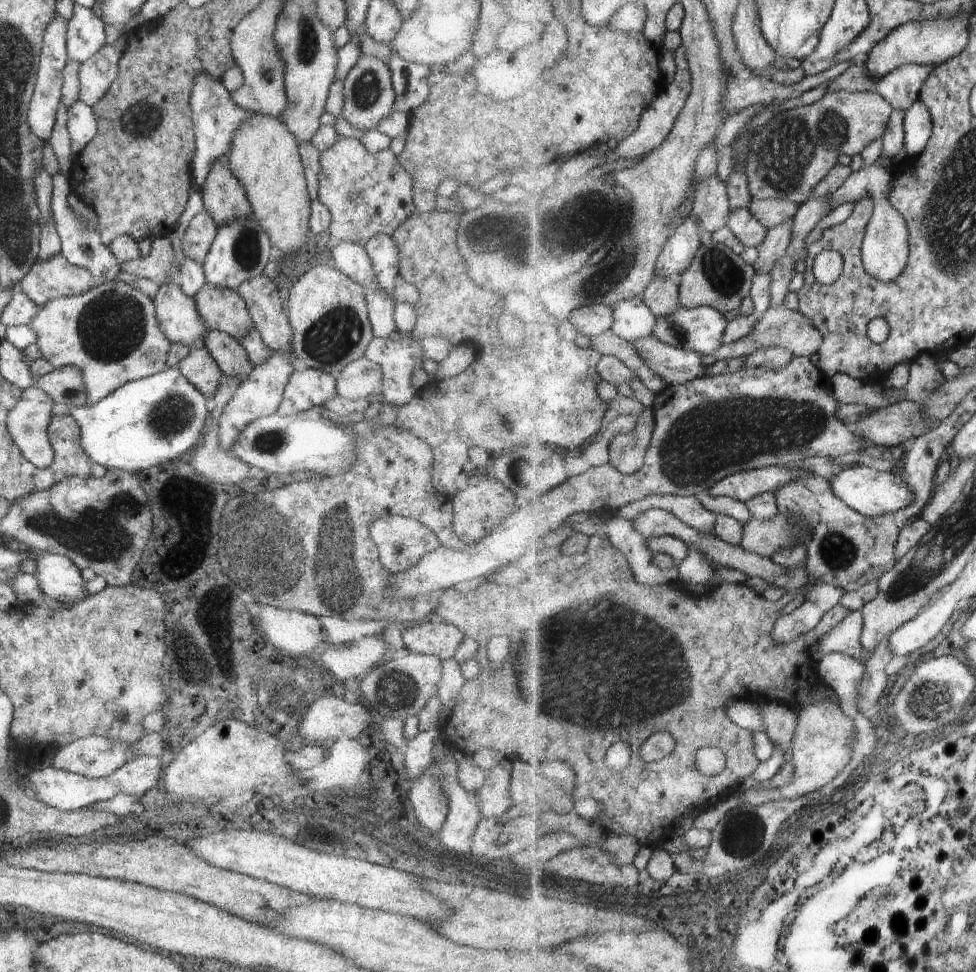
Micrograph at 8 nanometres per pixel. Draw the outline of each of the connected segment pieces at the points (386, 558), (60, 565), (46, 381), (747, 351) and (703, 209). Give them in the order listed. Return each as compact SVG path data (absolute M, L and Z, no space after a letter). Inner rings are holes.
M382 516L376 518L370 524L370 538L378 548L380 564L390 573L399 573L408 570L425 554L430 554L433 550L438 550L441 544L433 532L430 532L425 526L411 518L401 516Z
M42 554L40 558L36 558L34 576L48 599L77 605L86 596L90 596L85 588L84 576L65 556Z
M57 366L54 372L34 378L33 386L44 390L58 404L81 407L88 398L82 382L82 372L76 366Z
M778 306L778 308L770 307L770 310L758 321L755 329L744 338L734 343L729 343L716 354L713 354L718 360L724 358L746 358L756 354L760 349L770 347L786 347L791 350L796 357L812 358L814 354L819 354L819 348L824 344L824 334L812 324L812 320L806 316L801 310L790 310L788 306Z
M720 175L706 178L698 184L693 215L698 218L705 237L726 228L732 211L729 186L724 184Z

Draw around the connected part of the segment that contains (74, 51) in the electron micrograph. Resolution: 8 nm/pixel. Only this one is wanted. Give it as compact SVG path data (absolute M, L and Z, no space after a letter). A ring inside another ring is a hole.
M82 5L74 6L72 18L66 22L66 26L67 56L78 64L94 56L106 42L104 22Z

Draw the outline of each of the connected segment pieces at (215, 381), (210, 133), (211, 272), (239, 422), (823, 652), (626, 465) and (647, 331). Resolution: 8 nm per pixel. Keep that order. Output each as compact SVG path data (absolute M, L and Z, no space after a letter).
M204 344L194 346L190 354L178 364L182 376L188 379L206 398L214 398L217 387L225 378L212 354Z
M200 72L190 95L190 104L192 104L192 124L194 124L195 145L194 160L192 160L191 172L193 173L193 182L203 185L212 172L212 166L226 158L232 150L232 138L236 130L240 130L240 124L246 122L252 114L250 110L242 110L236 106L229 92L224 85L208 74Z
M254 213L246 218L232 218L228 224L217 226L216 238L204 258L205 283L220 290L236 290L242 282L263 273L266 264L277 254Z
M270 352L268 360L260 366L254 366L252 372L248 374L248 378L239 383L234 396L223 408L218 421L218 440L220 440L220 446L229 455L234 442L240 438L242 430L248 428L250 422L254 422L263 416L278 413L286 384L290 380L290 375L295 371L290 358L295 358L295 356L284 356L280 352Z
M852 611L840 626L832 630L822 642L812 646L812 656L814 661L820 662L828 654L840 652L846 656L852 656L866 662L872 658L875 652L868 652L864 648L862 636L865 628L865 616L863 611Z
M648 407L634 432L616 435L612 442L611 463L624 474L631 475L646 466L647 454L656 430L657 419L653 407Z
M645 297L624 300L614 309L615 323L613 331L629 340L638 342L642 338L654 337L654 328L658 324L657 316L646 304Z

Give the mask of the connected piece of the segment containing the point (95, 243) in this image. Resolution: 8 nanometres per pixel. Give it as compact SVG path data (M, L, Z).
M60 170L51 177L53 180L52 213L54 226L61 240L61 253L64 258L73 265L88 270L94 278L95 286L100 286L100 283L106 281L116 281L117 275L124 272L124 270L120 266L120 260L117 260L110 252L110 249L102 244L99 238L99 226L88 224L84 218L80 218L76 212L70 210L67 203L67 198L71 194L69 178L66 178Z

